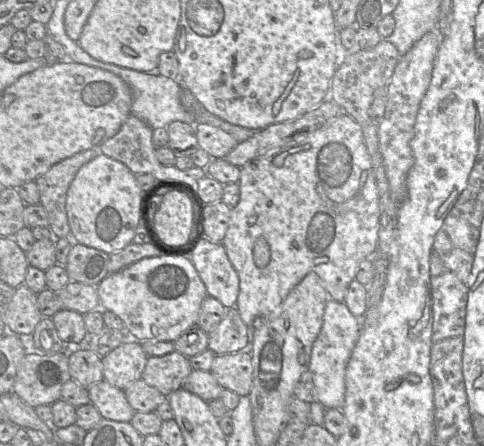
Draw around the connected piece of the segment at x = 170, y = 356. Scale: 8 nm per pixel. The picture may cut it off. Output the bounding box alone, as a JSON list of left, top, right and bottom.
[141,351,192,397]

